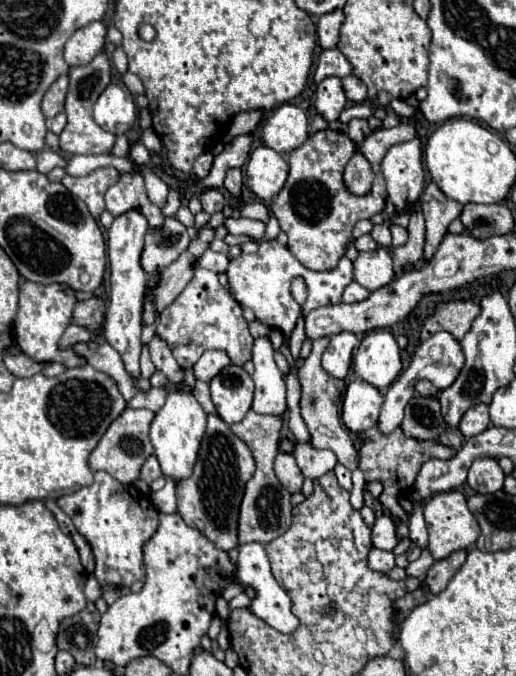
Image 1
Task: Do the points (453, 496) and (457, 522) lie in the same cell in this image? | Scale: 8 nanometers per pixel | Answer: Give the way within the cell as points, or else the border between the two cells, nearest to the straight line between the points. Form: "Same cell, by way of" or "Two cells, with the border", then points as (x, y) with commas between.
Same cell, by way of (467, 517)

